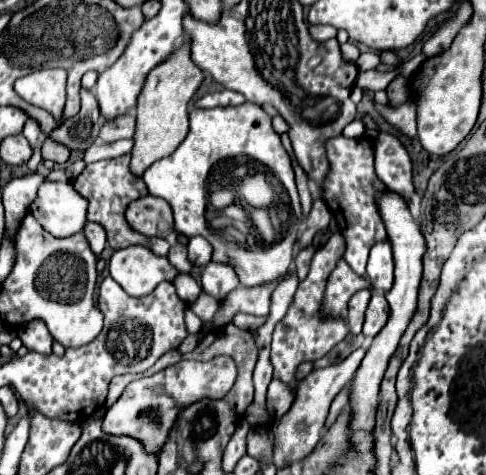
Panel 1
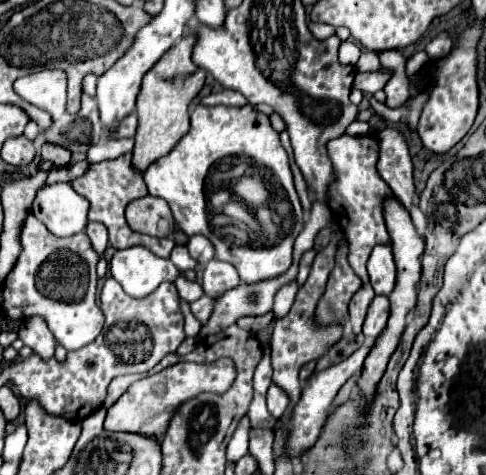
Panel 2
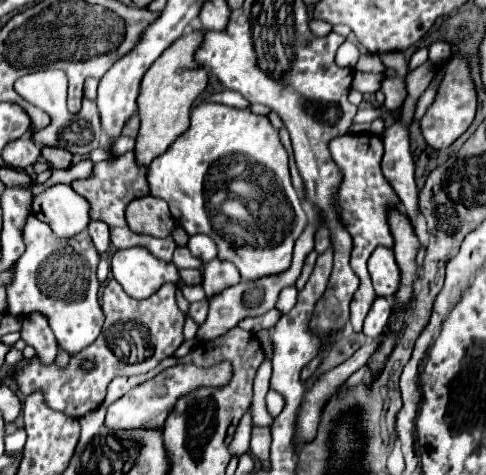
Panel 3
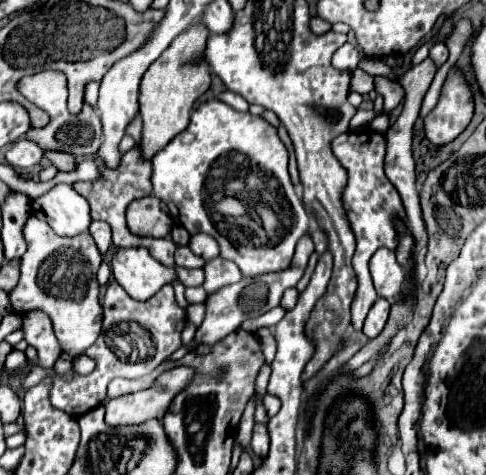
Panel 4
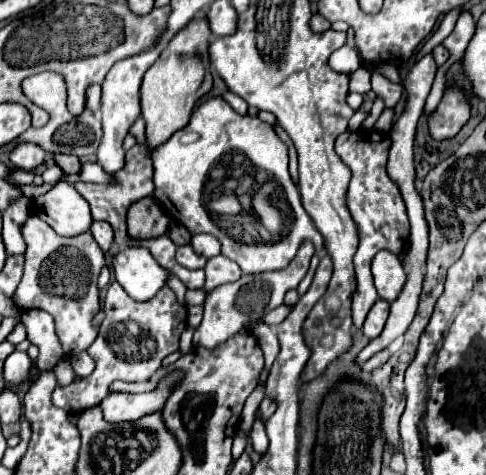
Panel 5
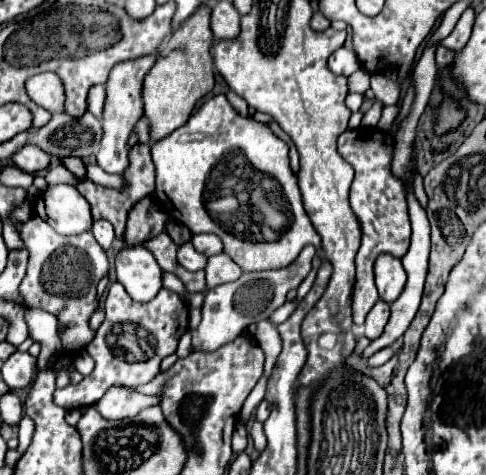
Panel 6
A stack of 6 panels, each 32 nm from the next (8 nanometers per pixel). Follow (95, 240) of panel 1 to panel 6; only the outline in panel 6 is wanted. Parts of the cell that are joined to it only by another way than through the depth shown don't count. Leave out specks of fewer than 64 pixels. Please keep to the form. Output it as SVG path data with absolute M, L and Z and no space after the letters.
M98 220L98 222L94 222L92 234L94 234L94 238L98 240L98 244L100 244L104 250L108 250L108 248L112 246L112 242L114 242L114 228L112 228L112 224L110 224L108 220Z

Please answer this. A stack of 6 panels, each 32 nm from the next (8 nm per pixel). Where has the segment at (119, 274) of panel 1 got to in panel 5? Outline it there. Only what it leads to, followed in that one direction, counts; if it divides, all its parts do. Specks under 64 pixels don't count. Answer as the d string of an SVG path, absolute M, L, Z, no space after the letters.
M130 246L118 252L114 258L114 274L128 296L138 302L152 300L168 276L148 248L142 246Z

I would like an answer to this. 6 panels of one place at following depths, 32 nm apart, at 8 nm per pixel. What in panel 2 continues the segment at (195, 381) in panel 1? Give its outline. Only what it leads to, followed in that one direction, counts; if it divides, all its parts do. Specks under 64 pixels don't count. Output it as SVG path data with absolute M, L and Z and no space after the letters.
M218 360L208 366L178 362L160 374L134 382L130 390L126 390L106 414L104 428L112 432L144 432L146 436L164 436L164 428L172 418L172 412L180 406L180 400L188 400L188 396L198 396L200 392L224 392L234 380L234 364L232 360Z

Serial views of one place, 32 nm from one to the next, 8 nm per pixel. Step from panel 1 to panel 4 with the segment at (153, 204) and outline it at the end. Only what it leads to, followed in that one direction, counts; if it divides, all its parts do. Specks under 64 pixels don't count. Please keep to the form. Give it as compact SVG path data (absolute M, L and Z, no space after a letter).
M156 196L134 200L128 210L128 230L136 236L168 236L172 228L172 218L168 214L168 208L162 200L156 200Z

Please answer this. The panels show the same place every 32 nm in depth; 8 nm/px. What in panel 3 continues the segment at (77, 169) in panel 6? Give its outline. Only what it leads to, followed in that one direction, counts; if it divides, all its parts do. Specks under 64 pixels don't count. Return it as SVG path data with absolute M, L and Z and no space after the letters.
M42 148L42 158L46 158L54 168L68 170L72 166L72 154L60 148Z

